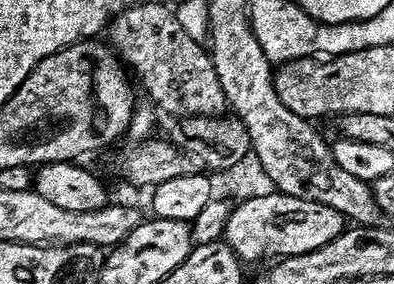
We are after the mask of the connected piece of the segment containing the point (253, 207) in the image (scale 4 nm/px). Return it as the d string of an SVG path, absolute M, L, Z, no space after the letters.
M275 190L268 196L239 200L228 212L222 239L240 260L248 261L264 259L267 255L283 257L310 253L326 245L326 241L334 241L334 237L338 237L345 226L344 216L330 209L330 205L282 195Z

